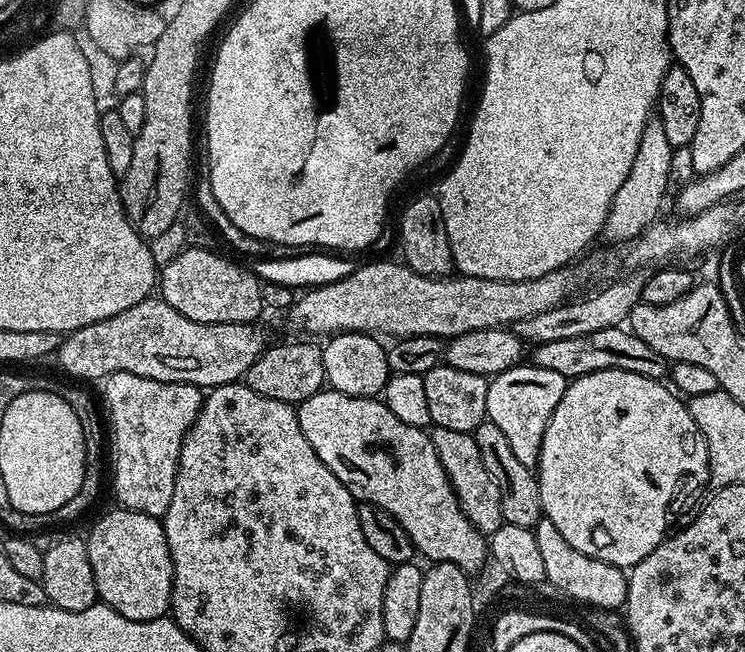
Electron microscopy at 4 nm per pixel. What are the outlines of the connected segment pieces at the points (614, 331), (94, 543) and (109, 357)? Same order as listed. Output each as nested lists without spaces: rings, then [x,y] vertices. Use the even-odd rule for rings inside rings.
[[[624,326],[597,330],[594,334],[582,334],[579,338],[562,338],[558,342],[537,344],[531,349],[530,360],[542,370],[555,370],[569,382],[598,370],[630,370],[630,374],[642,374],[646,378],[659,381],[663,381],[670,372],[670,361],[658,354],[658,350],[646,346],[642,338],[638,338]]]
[[[116,506],[113,512],[106,513],[93,526],[92,533],[87,533],[86,543],[99,603],[110,606],[115,612],[122,614],[122,618],[130,618],[134,622],[159,620],[169,615],[172,607],[172,559],[166,546],[163,523],[157,517]]]
[[[149,298],[138,302],[138,306],[130,306],[130,310],[122,310],[122,314],[114,314],[114,318],[106,318],[102,322],[94,322],[90,326],[82,326],[78,330],[67,333],[61,339],[59,348],[54,353],[54,360],[60,363],[64,372],[77,376],[77,381],[103,381],[104,377],[115,372],[138,374],[142,378],[150,378],[158,382],[171,384],[192,384],[201,390],[211,390],[223,384],[235,384],[254,366],[254,362],[263,354],[266,341],[259,323],[251,324],[207,324],[194,322],[186,318],[186,314],[178,314],[174,306],[167,304],[162,298]]]

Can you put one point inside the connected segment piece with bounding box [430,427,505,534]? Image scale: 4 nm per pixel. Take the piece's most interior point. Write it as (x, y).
(477, 493)

